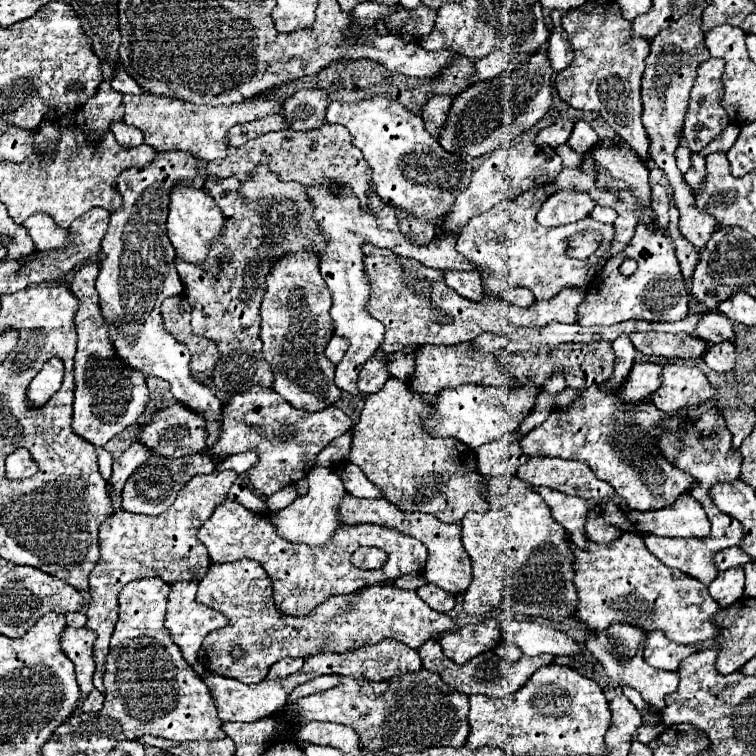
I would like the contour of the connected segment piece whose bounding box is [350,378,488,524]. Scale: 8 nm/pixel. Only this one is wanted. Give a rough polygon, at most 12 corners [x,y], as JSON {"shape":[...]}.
{"shape":[[404,382],[366,396],[350,462],[402,512],[488,512],[476,452]]}

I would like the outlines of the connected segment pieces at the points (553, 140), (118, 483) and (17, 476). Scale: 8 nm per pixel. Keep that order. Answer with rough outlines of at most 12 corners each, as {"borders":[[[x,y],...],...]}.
{"borders":[[[570,120],[556,122],[538,134],[536,144],[556,146],[568,142]],[[134,442],[116,462],[110,476],[112,492],[120,494],[150,452]],[[14,450],[6,458],[6,476],[14,480],[36,472],[28,450]]]}

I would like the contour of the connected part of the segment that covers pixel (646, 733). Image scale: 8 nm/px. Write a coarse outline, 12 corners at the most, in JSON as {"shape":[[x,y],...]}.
{"shape":[[658,726],[656,730],[640,728],[634,734],[634,740],[640,740],[648,744],[664,732],[664,726]]}

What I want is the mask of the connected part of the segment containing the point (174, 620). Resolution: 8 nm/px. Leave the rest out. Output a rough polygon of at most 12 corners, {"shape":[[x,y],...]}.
{"shape":[[196,582],[172,584],[164,626],[188,664],[228,618],[196,604]]}

